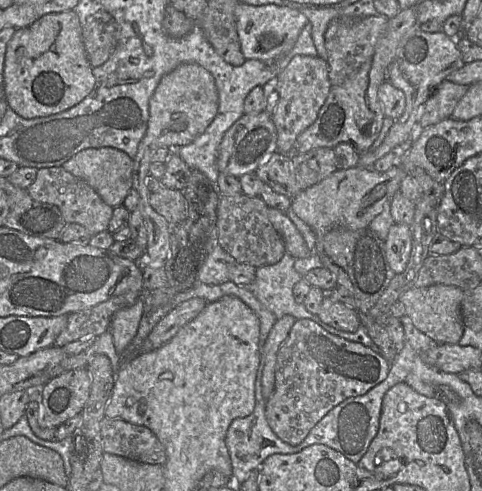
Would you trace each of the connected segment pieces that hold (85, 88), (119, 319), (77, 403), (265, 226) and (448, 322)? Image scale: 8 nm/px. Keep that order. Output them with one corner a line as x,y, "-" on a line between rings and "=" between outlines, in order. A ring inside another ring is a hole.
75,10
43,15
30,26
16,29
7,44
4,62
6,102
23,118
63,112
86,98
95,82
83,42
82,23
=
139,298
132,306
117,311
113,316
111,333
115,349
121,357
137,334
143,314
143,300
=
87,368
64,372
49,379
40,388
37,421
44,428
59,425
81,413
88,400
91,377
=
220,196
216,211
217,241
220,247
239,264
255,268
274,265
286,253
281,236
267,217
268,206
259,197
=
440,284
424,288
411,287
400,296
398,302
403,304
405,315
415,328
437,344
458,344
464,332
461,316
463,294
464,291
458,287

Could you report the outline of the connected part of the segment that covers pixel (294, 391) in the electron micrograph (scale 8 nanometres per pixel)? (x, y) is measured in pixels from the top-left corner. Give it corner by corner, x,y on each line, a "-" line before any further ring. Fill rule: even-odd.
296,319
277,351
274,391
265,401
267,423
280,440
297,445
332,408
385,380
389,368
390,362
374,347
332,335
311,320

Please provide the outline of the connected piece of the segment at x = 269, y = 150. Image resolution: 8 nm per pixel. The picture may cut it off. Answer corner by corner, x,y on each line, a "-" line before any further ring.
266,111
244,114
224,134
218,149
217,168
220,173
237,178
254,173
257,168
277,151
277,131

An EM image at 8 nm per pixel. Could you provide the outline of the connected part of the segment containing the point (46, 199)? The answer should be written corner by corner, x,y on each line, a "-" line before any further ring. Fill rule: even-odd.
62,166
38,169
35,180
26,190
32,199
58,207
67,224
79,224
92,236
108,230
113,207
106,204
90,185

